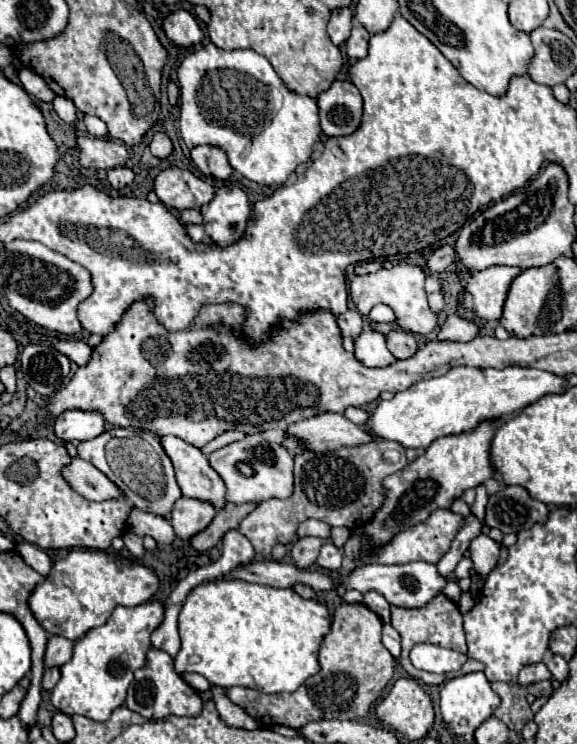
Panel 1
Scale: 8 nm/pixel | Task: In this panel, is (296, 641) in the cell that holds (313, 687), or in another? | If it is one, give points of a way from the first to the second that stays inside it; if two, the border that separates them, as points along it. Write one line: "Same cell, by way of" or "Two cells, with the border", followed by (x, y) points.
Two cells, with the border (229, 688), (245, 686), (246, 688), (253, 688), (268, 694), (295, 692), (308, 678), (320, 672), (320, 646), (324, 636), (330, 631), (332, 614)

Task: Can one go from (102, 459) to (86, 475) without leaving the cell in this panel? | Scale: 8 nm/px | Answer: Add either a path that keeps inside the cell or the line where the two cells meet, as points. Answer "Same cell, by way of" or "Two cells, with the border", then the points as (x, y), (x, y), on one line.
Two cells, with the border (77, 457), (87, 460), (98, 470), (101, 470), (122, 490), (125, 497)

